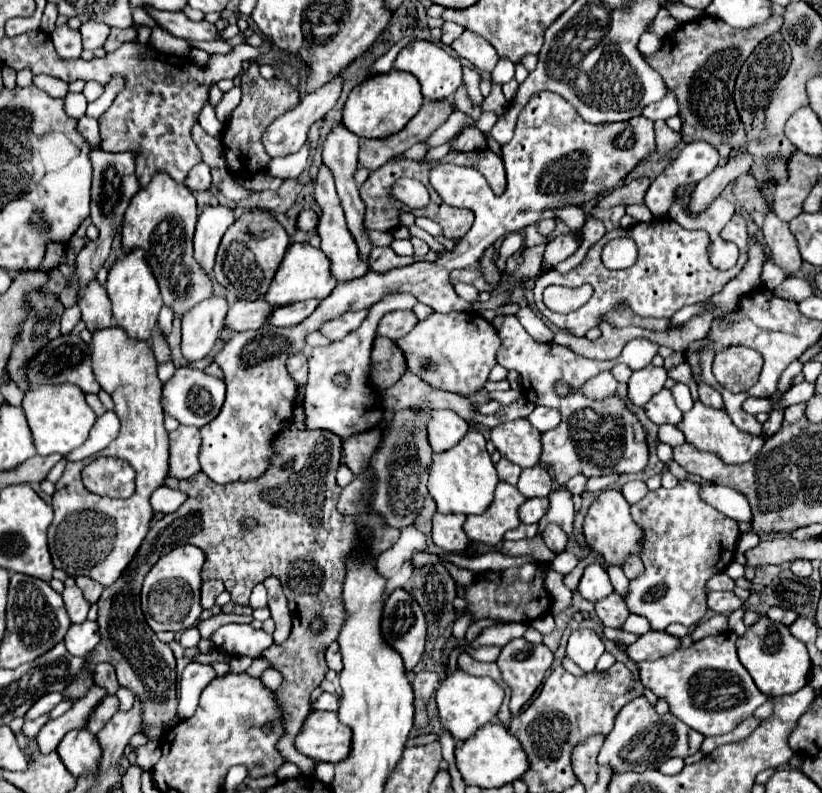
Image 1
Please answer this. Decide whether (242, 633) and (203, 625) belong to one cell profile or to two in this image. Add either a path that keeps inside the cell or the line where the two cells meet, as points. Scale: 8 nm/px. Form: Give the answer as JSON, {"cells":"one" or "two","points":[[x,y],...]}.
{"cells":"two","points":[[211,640],[211,637],[214,635],[214,632],[216,632],[218,628],[221,628],[226,624],[251,624]]}

